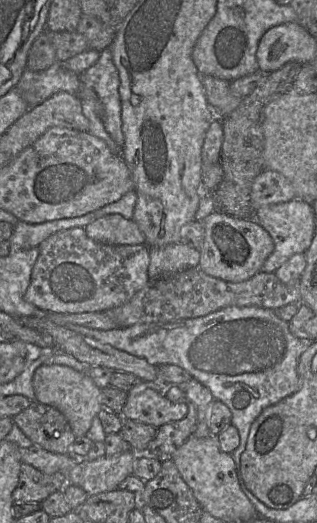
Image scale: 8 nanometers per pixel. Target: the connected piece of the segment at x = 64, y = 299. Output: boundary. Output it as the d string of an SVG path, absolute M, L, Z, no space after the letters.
M81 227L59 231L41 243L24 299L47 312L105 312L126 304L151 282L149 261L146 244L99 243L90 239Z

